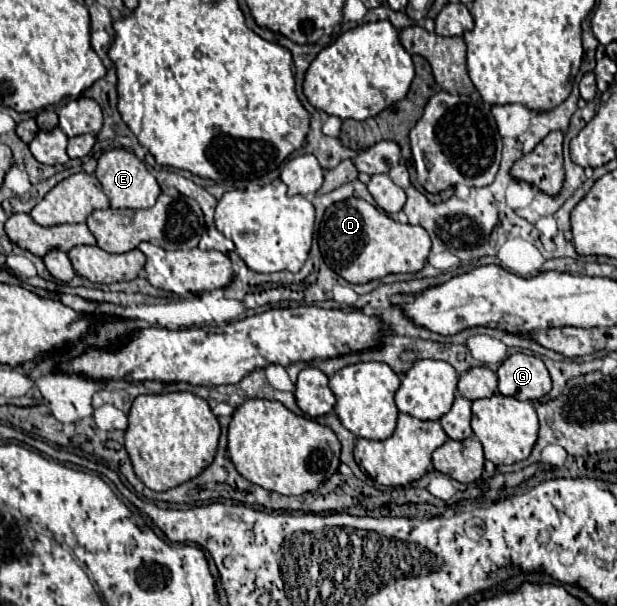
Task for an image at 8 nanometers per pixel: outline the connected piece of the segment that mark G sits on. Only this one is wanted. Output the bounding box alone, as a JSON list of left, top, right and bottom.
[497,353,551,399]

